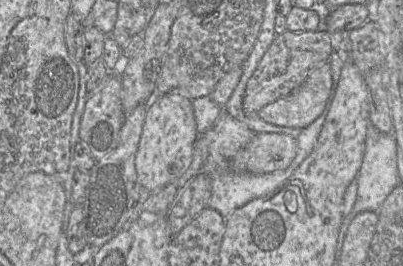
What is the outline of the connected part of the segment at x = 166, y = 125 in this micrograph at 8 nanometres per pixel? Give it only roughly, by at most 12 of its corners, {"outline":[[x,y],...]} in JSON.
{"outline":[[178,92],[146,109],[135,155],[139,183],[176,182],[198,136]]}

